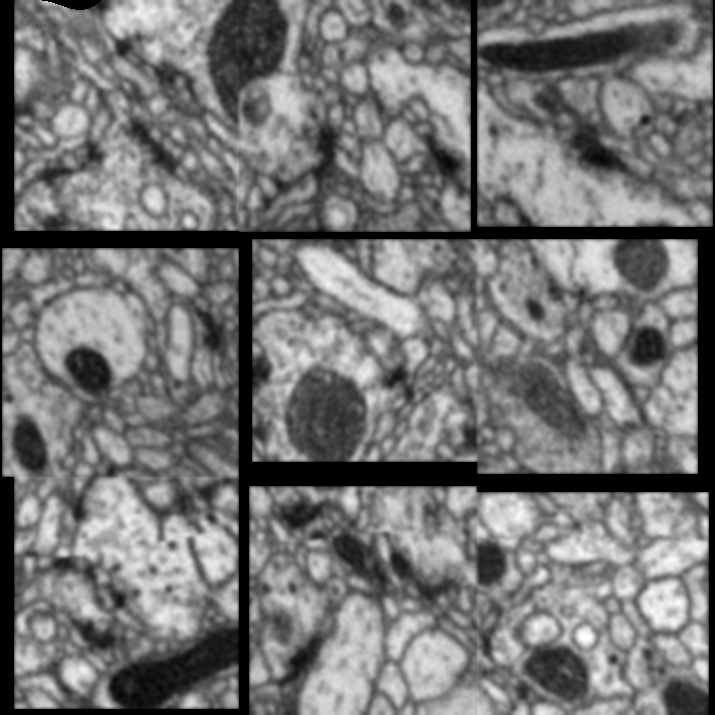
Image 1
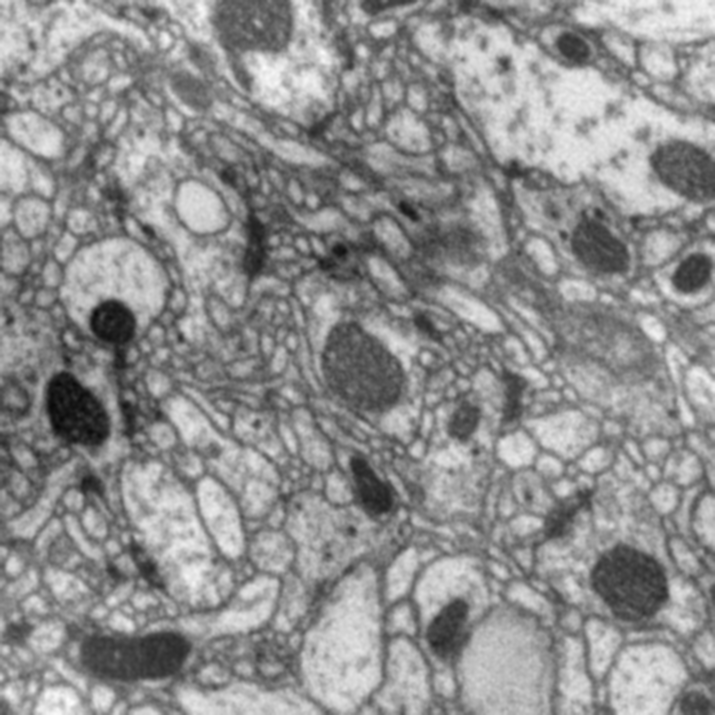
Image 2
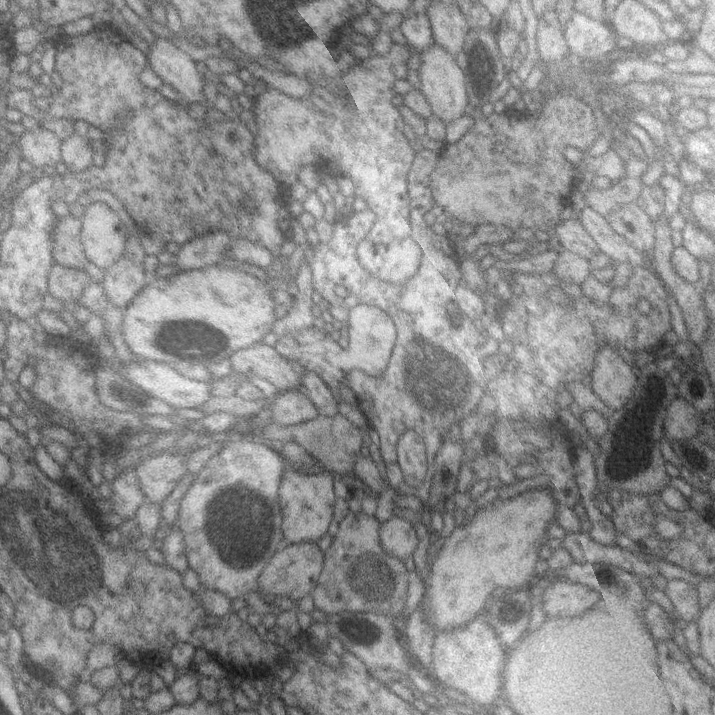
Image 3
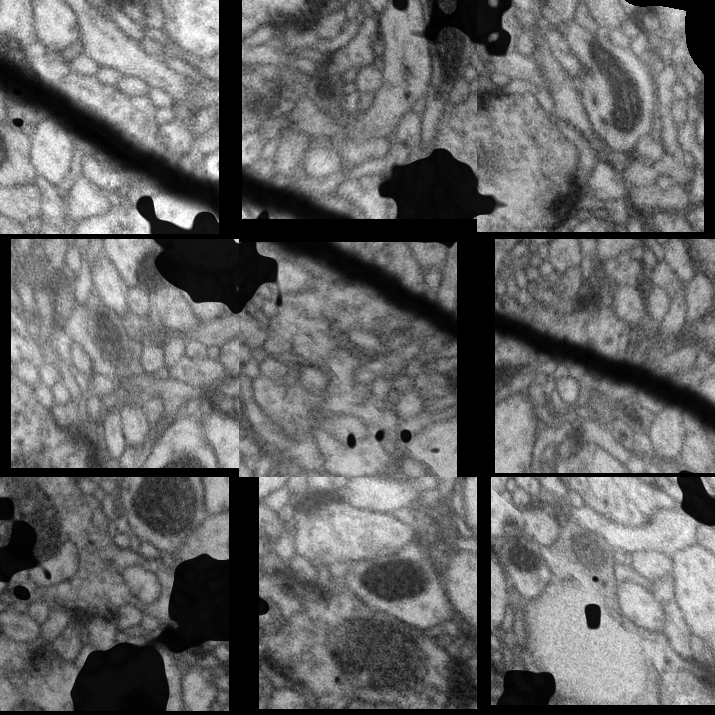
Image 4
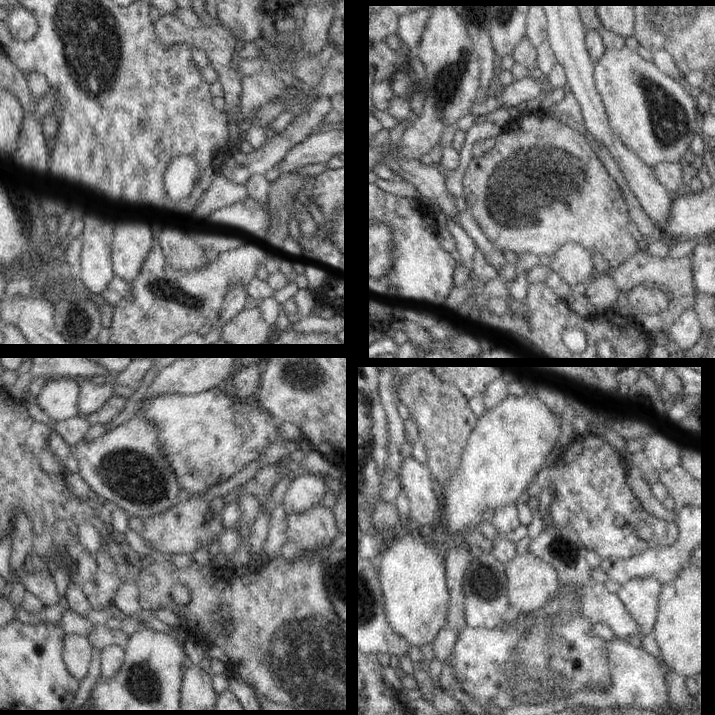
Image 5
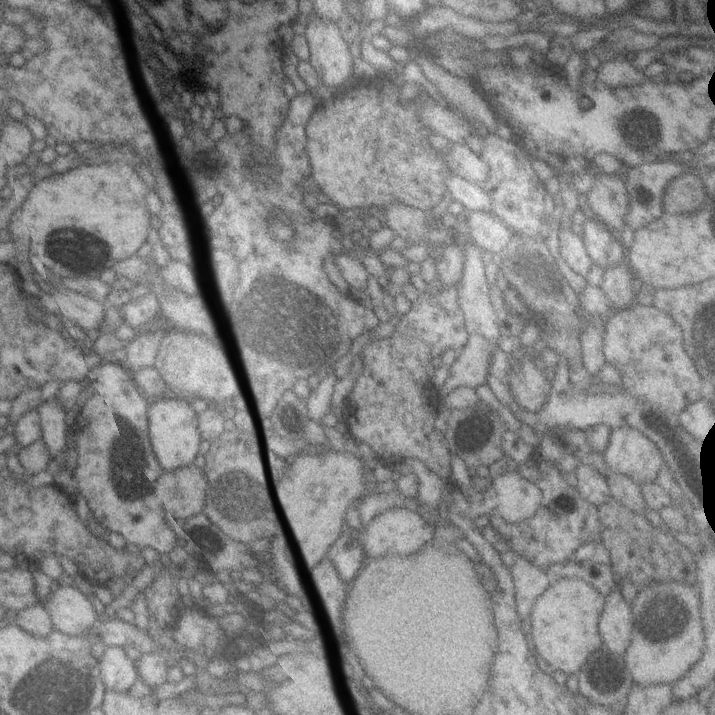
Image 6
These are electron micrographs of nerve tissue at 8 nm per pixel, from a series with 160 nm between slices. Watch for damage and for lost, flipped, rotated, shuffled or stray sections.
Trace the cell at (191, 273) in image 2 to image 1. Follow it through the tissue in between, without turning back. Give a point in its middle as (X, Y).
(103, 195)

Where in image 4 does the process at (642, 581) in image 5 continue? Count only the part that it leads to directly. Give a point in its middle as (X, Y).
(650, 566)

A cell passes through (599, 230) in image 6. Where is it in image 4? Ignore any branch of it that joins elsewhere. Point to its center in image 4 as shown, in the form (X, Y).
(677, 253)

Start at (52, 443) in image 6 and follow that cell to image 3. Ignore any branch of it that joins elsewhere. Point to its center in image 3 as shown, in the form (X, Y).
(160, 472)

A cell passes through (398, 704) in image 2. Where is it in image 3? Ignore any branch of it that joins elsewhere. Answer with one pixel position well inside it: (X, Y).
(468, 660)

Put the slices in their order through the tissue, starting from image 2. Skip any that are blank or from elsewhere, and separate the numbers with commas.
2, 1, 6, 3, 4, 5

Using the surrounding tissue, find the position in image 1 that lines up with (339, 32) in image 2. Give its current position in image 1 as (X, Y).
(313, 82)

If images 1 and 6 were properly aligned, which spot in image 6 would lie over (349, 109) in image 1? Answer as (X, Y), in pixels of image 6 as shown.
(294, 10)

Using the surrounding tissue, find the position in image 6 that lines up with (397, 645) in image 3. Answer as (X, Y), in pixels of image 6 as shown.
(283, 557)

